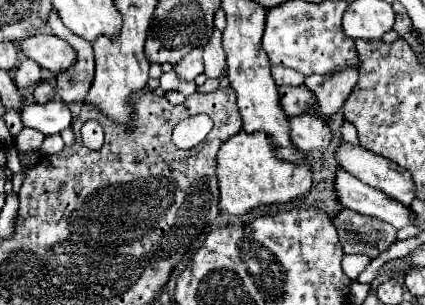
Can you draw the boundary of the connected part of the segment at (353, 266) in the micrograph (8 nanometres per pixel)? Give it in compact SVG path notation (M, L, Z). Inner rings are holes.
M344 256L344 260L342 260L342 268L344 268L344 272L346 272L346 276L350 278L350 280L356 280L358 276L360 276L360 272L366 268L370 264L370 258L364 258L364 256Z

